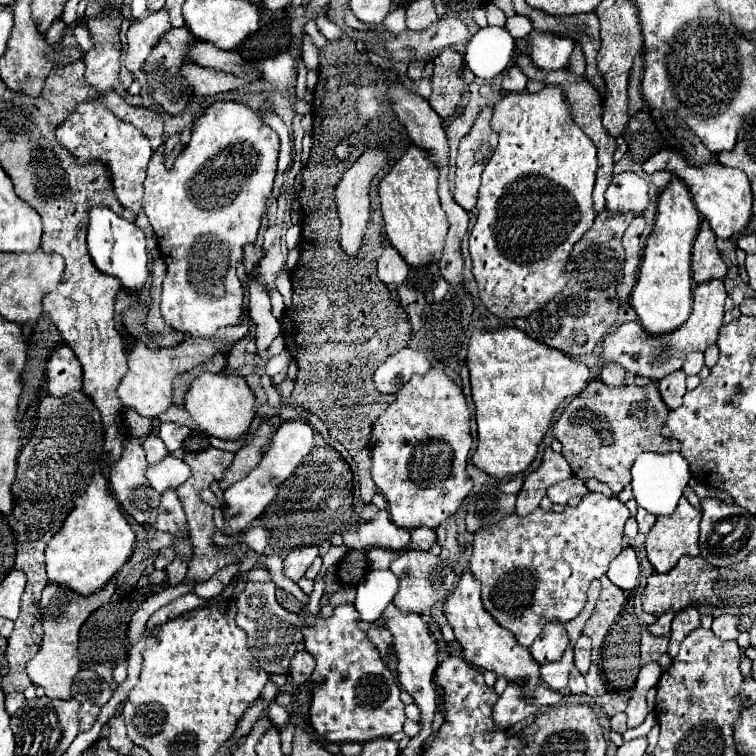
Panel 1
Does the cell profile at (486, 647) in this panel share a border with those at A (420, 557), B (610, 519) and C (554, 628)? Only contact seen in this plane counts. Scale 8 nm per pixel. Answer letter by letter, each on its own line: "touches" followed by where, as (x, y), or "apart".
A: touches (453, 589)
B: touches (491, 615)
C: touches (533, 657)

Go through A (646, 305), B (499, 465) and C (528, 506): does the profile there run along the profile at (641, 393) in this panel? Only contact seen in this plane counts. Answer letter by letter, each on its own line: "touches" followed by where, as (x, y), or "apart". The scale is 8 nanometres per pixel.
A: apart
B: touches (582, 390)
C: touches (568, 463)

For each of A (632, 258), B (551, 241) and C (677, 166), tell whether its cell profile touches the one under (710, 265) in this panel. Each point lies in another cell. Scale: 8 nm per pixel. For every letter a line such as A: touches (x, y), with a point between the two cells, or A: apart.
A: apart
B: apart
C: touches (710, 226)

